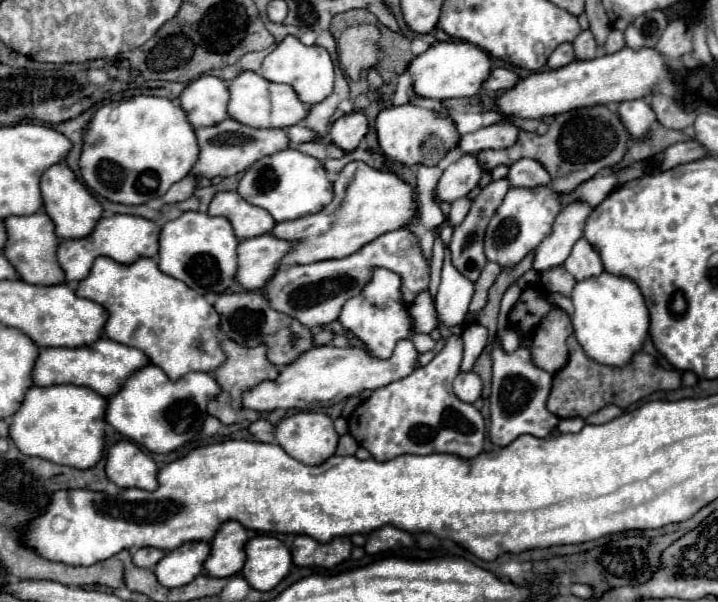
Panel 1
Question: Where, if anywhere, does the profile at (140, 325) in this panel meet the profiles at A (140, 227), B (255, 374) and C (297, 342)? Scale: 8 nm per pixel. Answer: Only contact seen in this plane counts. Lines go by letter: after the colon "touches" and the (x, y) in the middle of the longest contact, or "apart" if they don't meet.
A: touches (114, 260)
B: touches (223, 354)
C: touches (218, 318)

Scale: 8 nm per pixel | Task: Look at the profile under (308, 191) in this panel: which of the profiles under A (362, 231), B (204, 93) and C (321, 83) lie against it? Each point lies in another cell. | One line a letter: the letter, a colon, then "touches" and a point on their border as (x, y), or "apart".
A: touches (311, 213)
B: apart
C: apart

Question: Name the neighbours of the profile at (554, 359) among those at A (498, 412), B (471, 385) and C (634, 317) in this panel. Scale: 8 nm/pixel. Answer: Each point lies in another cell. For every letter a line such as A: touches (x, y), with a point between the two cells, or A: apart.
A: touches (536, 364)
B: apart
C: touches (571, 324)

